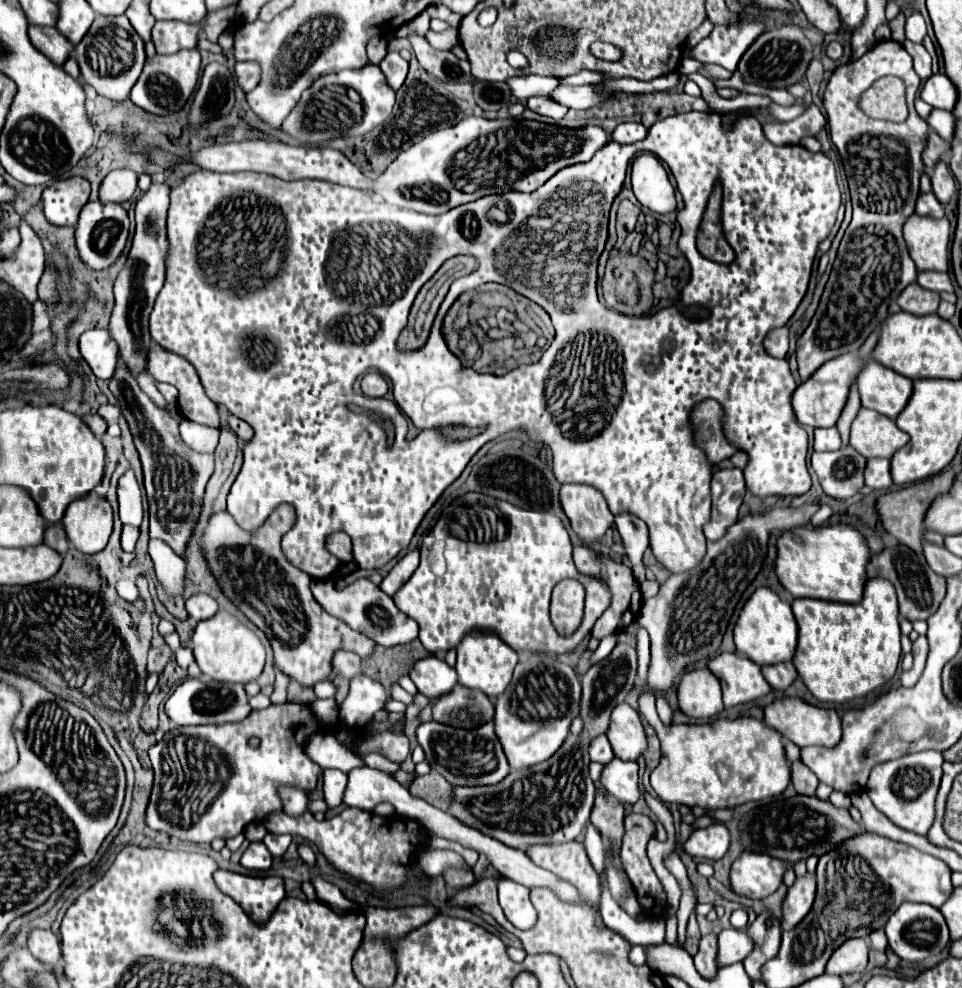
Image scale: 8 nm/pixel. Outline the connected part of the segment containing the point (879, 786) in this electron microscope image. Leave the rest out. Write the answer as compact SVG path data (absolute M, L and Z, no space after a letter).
M938 751L912 753L894 761L880 763L870 773L866 793L872 799L874 807L878 807L900 829L906 829L918 835L928 835L932 827L932 819L936 815L934 803L936 803L936 793L942 779L942 763L944 763L944 757Z

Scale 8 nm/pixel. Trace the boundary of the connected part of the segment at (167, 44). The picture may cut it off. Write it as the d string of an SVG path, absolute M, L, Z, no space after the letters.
M156 21L156 25L152 27L156 53L168 55L180 49L194 49L198 41L198 31L198 25L190 25L184 21Z

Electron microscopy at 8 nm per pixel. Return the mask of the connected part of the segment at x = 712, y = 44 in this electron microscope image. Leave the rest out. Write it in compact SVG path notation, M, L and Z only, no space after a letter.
M740 21L734 27L716 27L704 41L690 49L690 57L702 63L718 63L730 71L736 71L736 65L752 41L764 31L764 25L758 21Z

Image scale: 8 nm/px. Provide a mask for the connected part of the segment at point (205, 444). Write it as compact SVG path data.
M184 419L180 423L180 435L184 439L186 445L190 445L196 451L214 451L216 443L218 443L218 429L206 427L206 425L196 425L190 423L188 419Z

